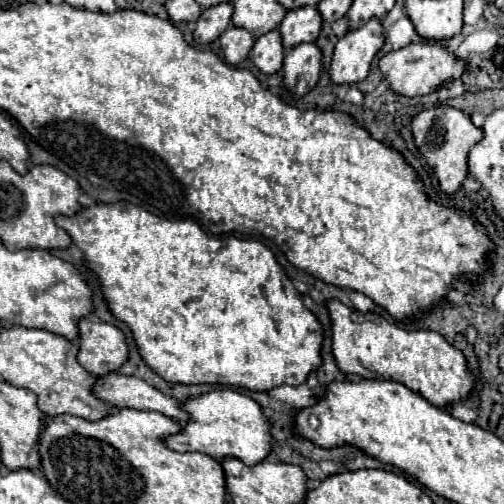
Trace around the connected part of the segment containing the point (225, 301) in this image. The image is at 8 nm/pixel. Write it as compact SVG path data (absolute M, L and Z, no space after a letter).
M97 202L93 206L83 206L73 216L55 216L55 222L71 236L73 244L83 252L87 268L97 276L101 284L103 298L111 310L111 314L125 322L133 334L133 340L139 348L141 358L145 364L155 370L161 378L173 382L173 384L221 384L221 386L235 386L235 388L247 388L257 392L267 392L269 388L289 384L299 386L307 380L309 372L313 372L321 364L321 342L323 342L323 328L317 322L317 318L303 306L299 292L293 288L291 280L283 272L283 268L277 264L271 250L253 238L239 238L239 236L207 236L197 222L193 220L167 220L159 218L147 210L143 210L137 204L131 202L115 202L115 204L103 204Z

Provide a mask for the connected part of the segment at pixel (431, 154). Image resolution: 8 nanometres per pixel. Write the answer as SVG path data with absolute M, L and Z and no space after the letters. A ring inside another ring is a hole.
M437 106L419 112L411 122L411 132L419 154L433 168L439 180L439 188L445 194L453 194L467 176L467 154L483 138L483 132L477 126L473 126L467 114L451 106Z

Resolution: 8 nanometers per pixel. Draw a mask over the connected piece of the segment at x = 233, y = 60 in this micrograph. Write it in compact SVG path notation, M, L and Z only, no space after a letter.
M231 26L227 28L223 34L221 34L221 50L223 50L223 58L225 62L229 64L239 64L241 60L245 60L255 44L255 38L243 30L243 28L237 28L237 26Z

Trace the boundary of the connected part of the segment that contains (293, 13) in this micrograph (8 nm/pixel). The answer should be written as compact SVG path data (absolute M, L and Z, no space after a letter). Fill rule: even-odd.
M313 6L289 10L285 14L283 22L279 24L283 48L289 50L289 48L303 44L303 42L315 42L321 32L321 22L323 20L321 20L317 8L313 8Z

